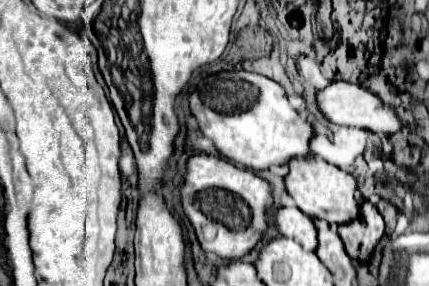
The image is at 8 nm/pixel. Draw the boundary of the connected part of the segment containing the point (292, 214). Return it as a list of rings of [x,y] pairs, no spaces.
[[[284,205],[272,211],[272,225],[278,229],[280,235],[294,239],[306,251],[316,251],[316,227],[310,217],[306,217],[298,207]]]

